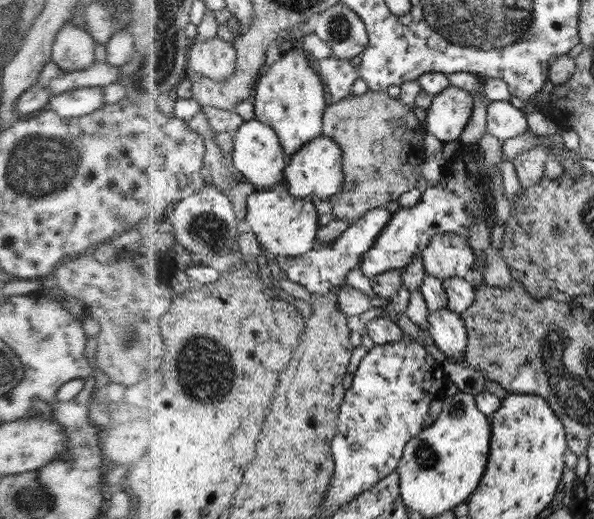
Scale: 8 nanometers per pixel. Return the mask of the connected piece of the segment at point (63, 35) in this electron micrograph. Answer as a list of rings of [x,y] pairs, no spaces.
[[[69,20],[56,33],[51,60],[65,71],[95,67],[94,46],[96,41],[86,27],[80,28]]]

